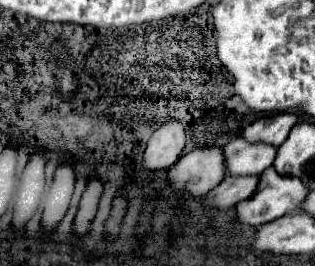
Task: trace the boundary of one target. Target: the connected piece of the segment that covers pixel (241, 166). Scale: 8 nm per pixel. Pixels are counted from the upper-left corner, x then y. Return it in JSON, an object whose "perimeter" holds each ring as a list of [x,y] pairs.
{"perimeter":[[[242,136],[230,140],[224,146],[226,156],[226,172],[234,176],[246,174],[262,174],[276,160],[278,148],[262,142],[248,142]]]}

